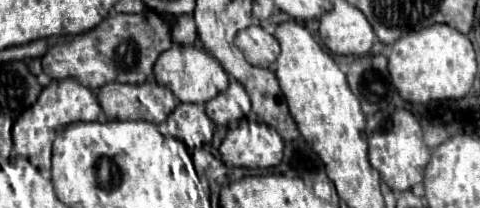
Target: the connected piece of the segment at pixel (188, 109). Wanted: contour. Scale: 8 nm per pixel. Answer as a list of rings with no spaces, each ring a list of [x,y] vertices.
[[[179,103],[167,117],[167,129],[171,137],[183,141],[189,149],[193,149],[211,141],[215,125],[205,115],[201,105]]]

